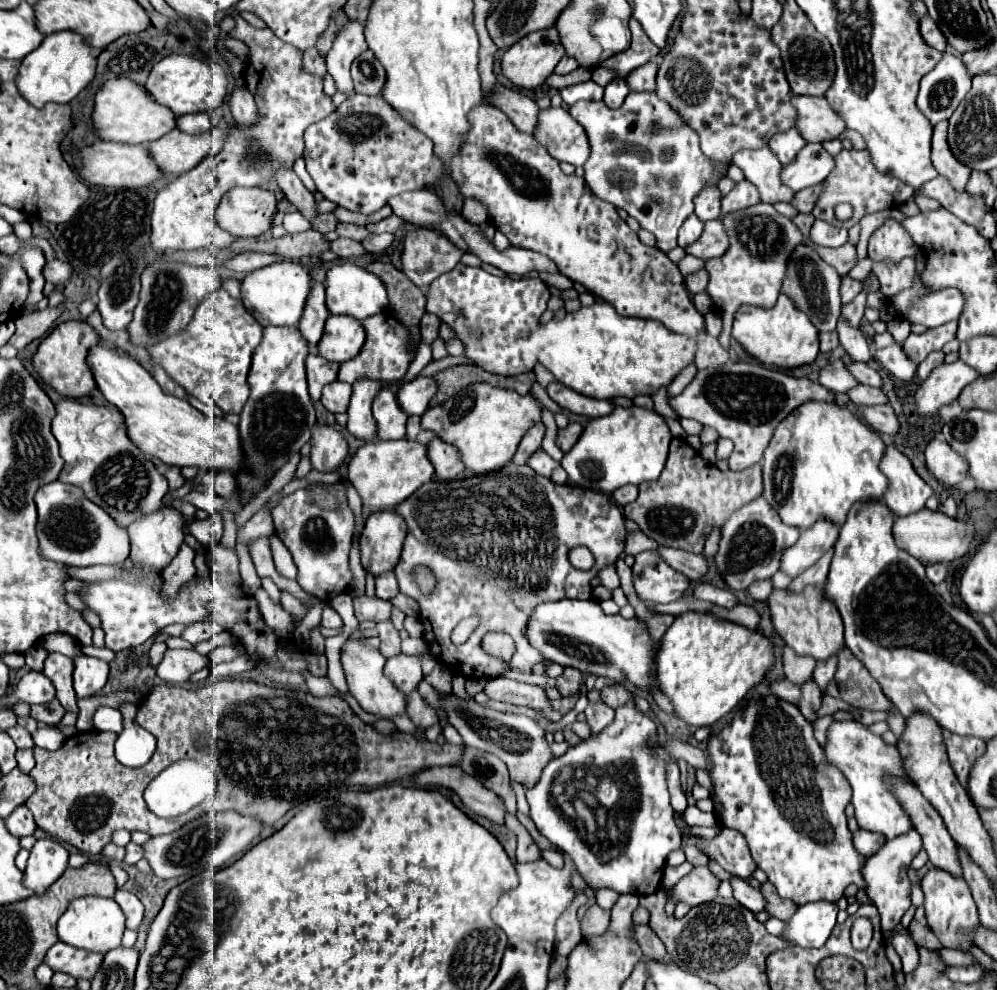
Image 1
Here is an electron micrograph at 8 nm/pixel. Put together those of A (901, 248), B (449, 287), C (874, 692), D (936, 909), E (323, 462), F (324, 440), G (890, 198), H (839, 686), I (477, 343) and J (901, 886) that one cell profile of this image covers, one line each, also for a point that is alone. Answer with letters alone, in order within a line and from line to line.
A
B I
C H
D
E F
G
J

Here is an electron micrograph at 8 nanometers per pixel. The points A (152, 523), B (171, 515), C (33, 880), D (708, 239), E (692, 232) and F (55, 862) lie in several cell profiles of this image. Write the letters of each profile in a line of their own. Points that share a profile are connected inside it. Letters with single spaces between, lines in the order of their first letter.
A B
C F
D
E

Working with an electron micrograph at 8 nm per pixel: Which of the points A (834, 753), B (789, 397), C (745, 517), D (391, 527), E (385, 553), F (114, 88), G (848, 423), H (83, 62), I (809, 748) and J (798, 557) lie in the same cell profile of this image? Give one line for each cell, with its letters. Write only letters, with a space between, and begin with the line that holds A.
A
B
C
D E
F
G
H
I
J

